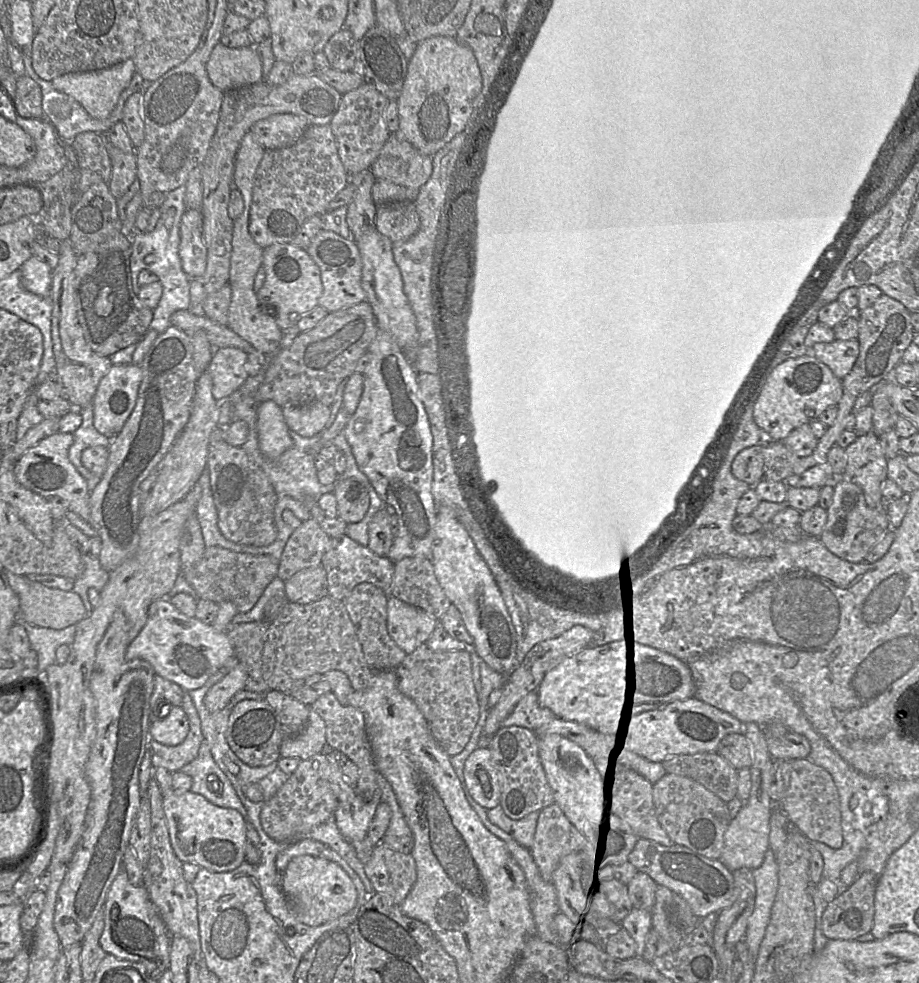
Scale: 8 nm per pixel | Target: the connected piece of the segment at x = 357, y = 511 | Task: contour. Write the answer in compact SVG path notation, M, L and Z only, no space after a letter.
M355 478L338 479L334 486L338 517L345 523L357 523L366 515L370 497L367 488Z

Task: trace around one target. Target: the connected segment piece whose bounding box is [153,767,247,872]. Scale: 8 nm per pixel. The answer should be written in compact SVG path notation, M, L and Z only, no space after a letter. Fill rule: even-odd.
M164 767L154 768L153 777L162 794L172 848L183 863L195 863L213 872L228 872L246 861L246 818L236 809L212 804L201 794L176 793L172 789L171 773Z

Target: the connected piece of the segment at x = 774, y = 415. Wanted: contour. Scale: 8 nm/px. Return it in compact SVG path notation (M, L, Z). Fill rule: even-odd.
M810 352L788 359L773 369L754 404L753 418L769 441L783 441L794 429L818 421L827 408L837 407L842 392L842 381Z

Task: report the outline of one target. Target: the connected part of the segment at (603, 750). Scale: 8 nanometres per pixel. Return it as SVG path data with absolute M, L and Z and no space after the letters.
M560 718L553 719L534 732L538 736L561 735L579 745L589 755L612 754L622 745L612 731L597 731L583 724Z

